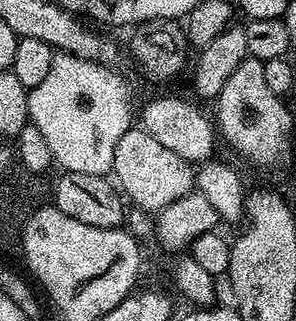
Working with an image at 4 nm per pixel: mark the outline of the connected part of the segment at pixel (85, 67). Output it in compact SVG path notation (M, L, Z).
M56 53L49 76L28 90L30 125L45 136L49 152L68 174L112 173L113 152L117 140L132 129L131 106L127 103L127 86L118 69L102 66L100 62L81 60L72 54Z

